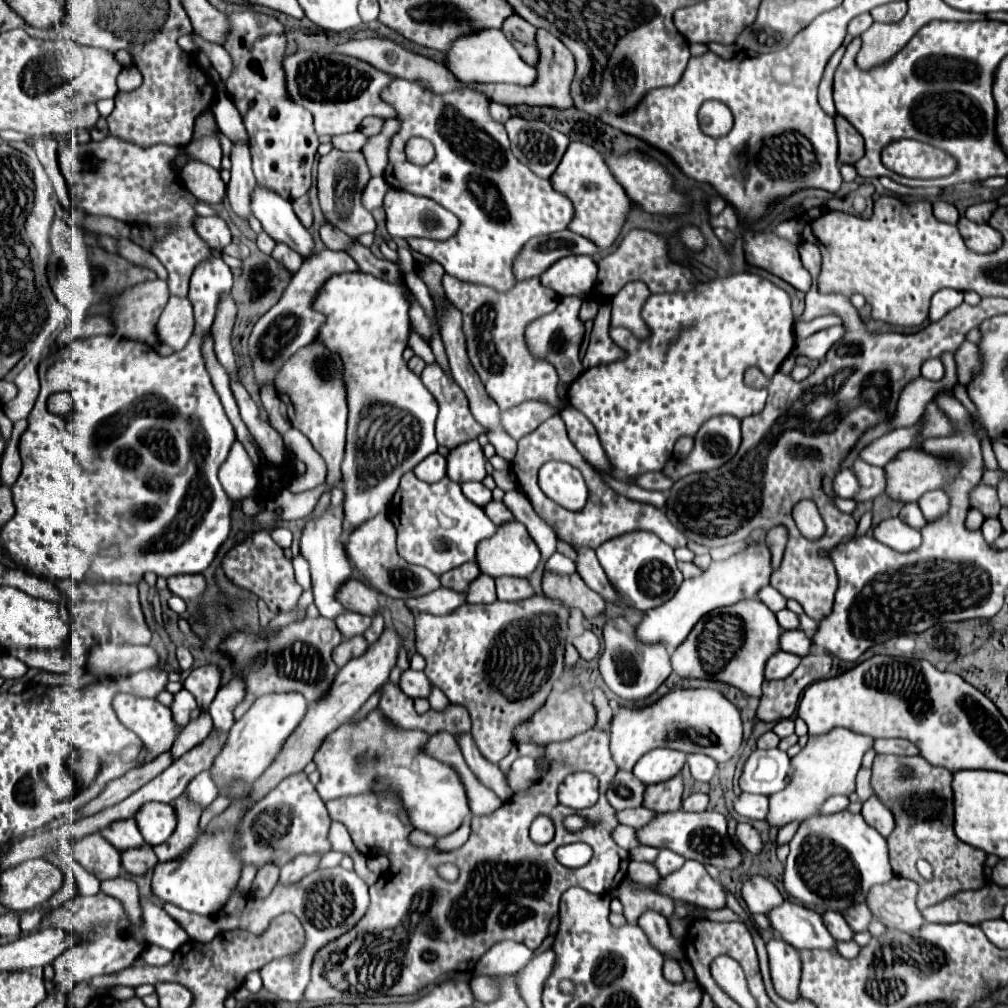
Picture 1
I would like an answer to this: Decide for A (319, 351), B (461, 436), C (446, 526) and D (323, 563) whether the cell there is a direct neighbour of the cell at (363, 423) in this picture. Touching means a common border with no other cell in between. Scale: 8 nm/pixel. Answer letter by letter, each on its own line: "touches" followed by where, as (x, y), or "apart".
A: touches (346, 401)
B: touches (437, 407)
C: touches (396, 489)
D: touches (342, 520)

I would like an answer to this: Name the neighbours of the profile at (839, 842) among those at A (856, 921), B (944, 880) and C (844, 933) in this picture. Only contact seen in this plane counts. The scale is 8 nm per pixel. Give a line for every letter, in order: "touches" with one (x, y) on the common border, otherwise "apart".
A: touches (853, 906)
B: touches (888, 859)
C: touches (833, 911)

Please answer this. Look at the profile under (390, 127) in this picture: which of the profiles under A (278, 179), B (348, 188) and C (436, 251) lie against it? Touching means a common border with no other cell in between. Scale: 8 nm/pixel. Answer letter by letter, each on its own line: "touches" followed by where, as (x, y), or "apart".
A: apart
B: touches (367, 163)
C: touches (390, 145)

